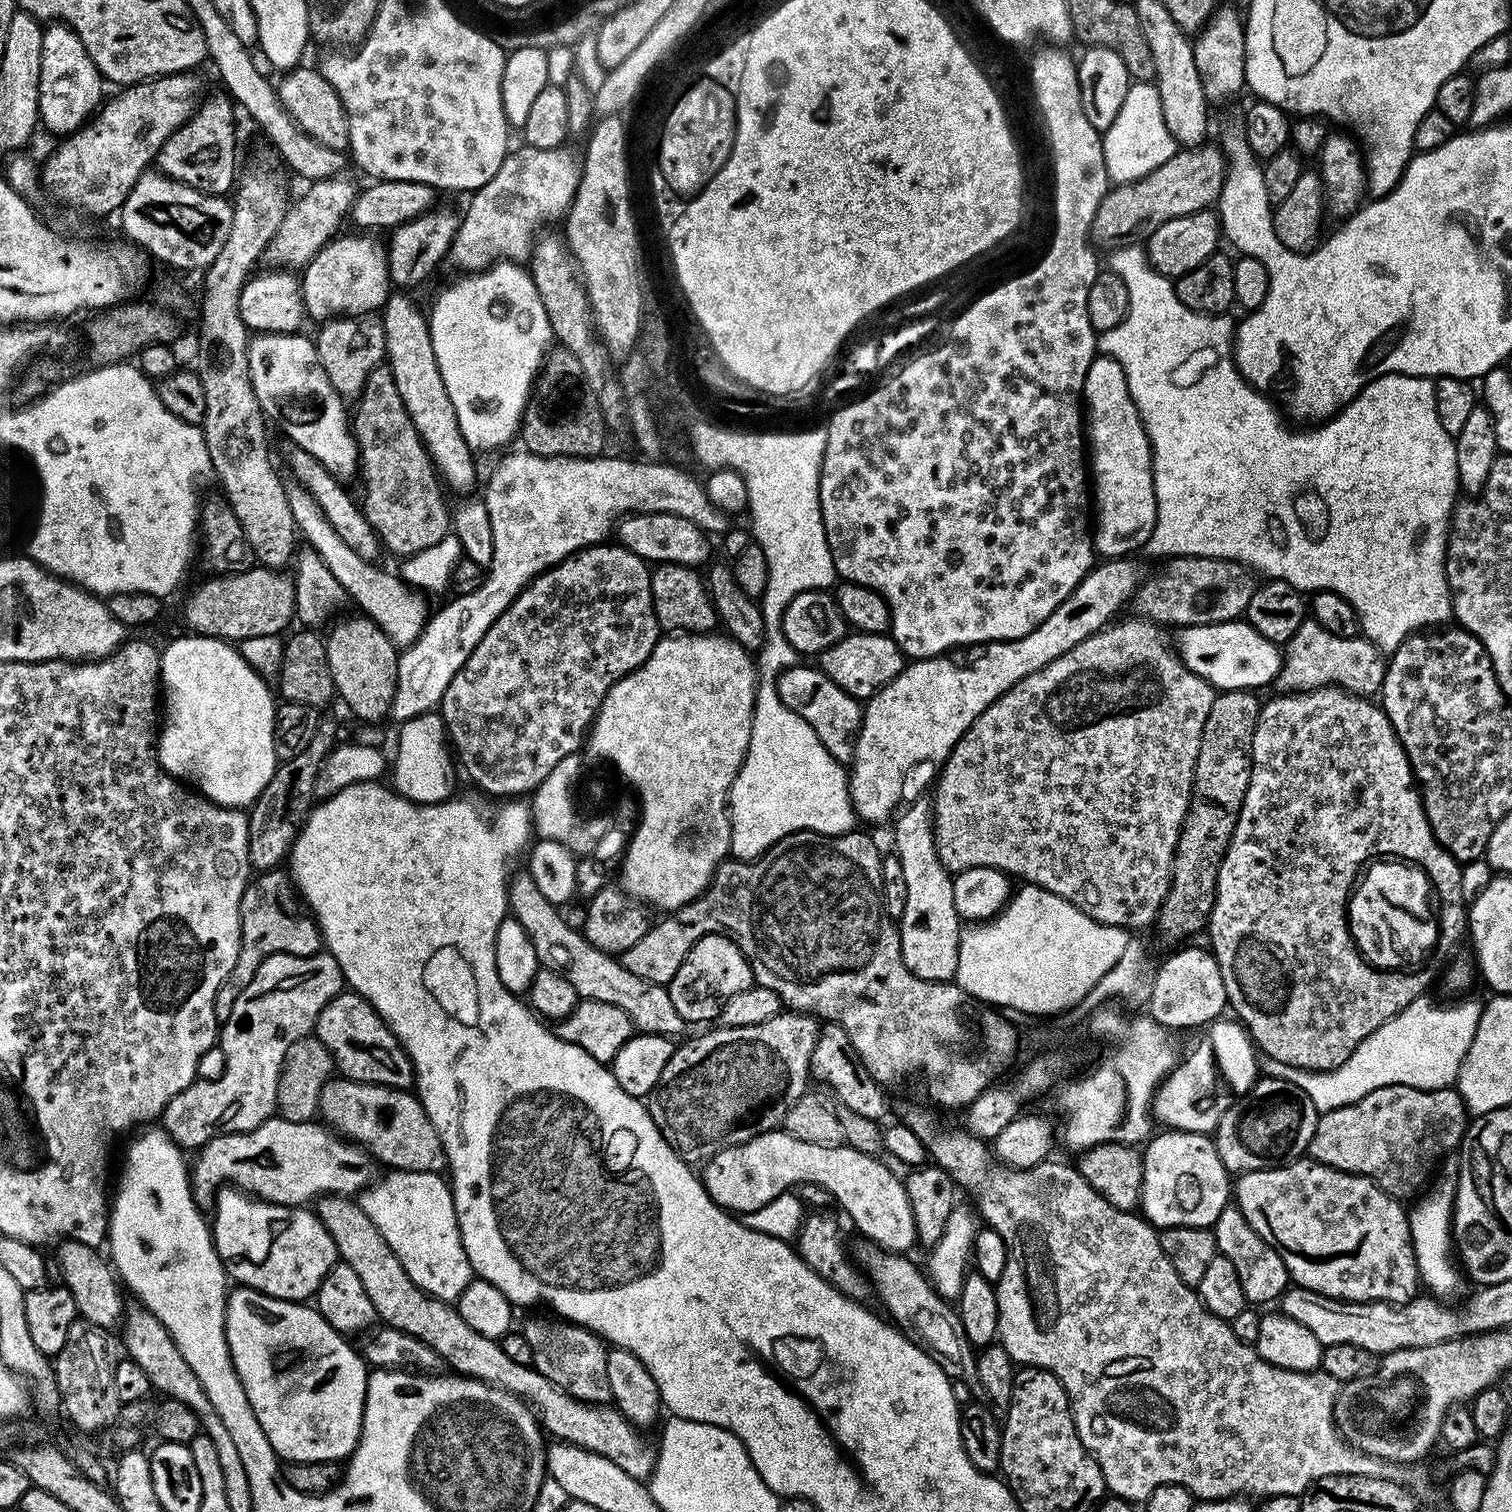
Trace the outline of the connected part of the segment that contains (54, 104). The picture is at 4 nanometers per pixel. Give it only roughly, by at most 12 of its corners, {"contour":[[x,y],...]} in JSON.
{"contour":[[63,22],[43,32],[39,114],[71,135],[104,79]]}

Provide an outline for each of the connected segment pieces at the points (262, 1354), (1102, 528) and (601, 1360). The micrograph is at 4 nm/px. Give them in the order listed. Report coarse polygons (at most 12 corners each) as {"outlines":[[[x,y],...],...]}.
{"outlines":[[[228,1293],[226,1342],[277,1457],[347,1461],[369,1365],[315,1307]],[[1126,374],[1084,379],[1094,552],[1124,558],[1156,525],[1152,447]],[[581,1324],[522,1325],[532,1367],[583,1404],[611,1401],[609,1349]]]}

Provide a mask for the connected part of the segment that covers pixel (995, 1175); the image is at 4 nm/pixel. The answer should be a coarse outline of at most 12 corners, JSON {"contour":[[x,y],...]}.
{"contour":[[902,1123],[1006,1242],[998,1342],[1105,1489],[1396,1480],[1071,1163]]}

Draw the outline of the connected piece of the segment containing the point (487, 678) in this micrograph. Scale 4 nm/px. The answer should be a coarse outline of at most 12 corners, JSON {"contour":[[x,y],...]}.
{"contour":[[581,548],[438,705],[465,774],[535,793],[658,639],[649,561]]}

